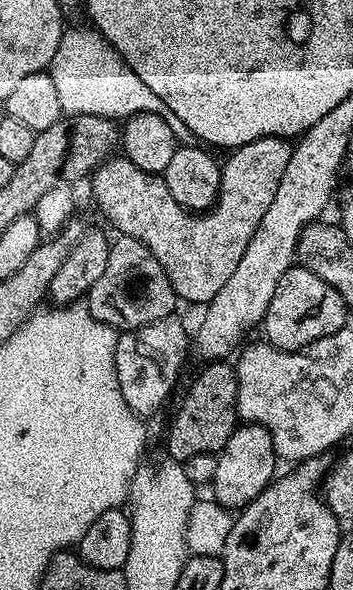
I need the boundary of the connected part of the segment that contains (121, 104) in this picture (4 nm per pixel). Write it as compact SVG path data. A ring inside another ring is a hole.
M93 28L63 29L60 48L56 48L56 56L52 56L48 72L56 83L63 115L87 114L125 120L140 112L152 112L171 123L175 121L168 104L164 104L164 100L160 100L160 96L156 96L156 92L152 92L152 88L148 88L132 68L128 68L116 48L112 48L103 34Z

